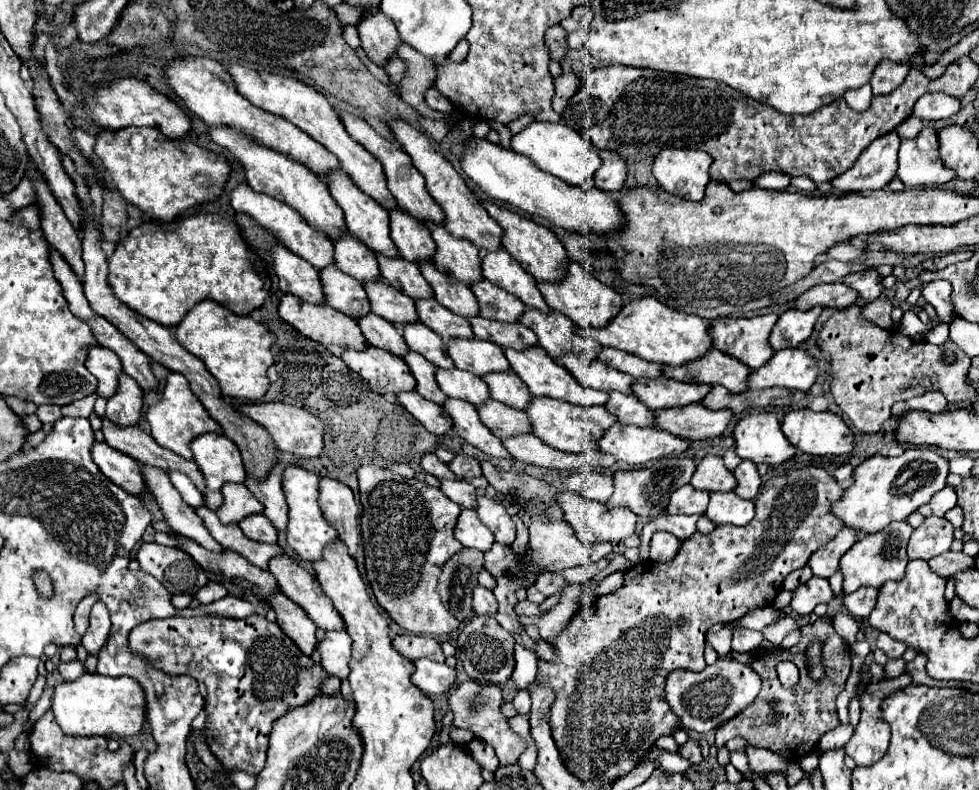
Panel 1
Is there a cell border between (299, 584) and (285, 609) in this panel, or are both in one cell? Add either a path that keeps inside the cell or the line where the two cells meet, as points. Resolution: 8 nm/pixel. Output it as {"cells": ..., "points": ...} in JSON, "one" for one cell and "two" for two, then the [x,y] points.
{"cells":"two","points":[[281,592],[294,601],[296,605],[299,605],[316,624],[317,628]]}

